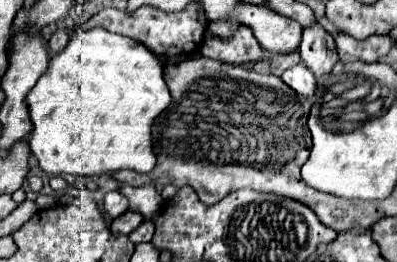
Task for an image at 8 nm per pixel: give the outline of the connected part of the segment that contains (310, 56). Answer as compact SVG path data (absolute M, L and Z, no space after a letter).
M313 23L311 27L303 29L303 39L299 45L301 61L317 75L327 75L339 61L335 39L329 31L325 31L319 23Z

